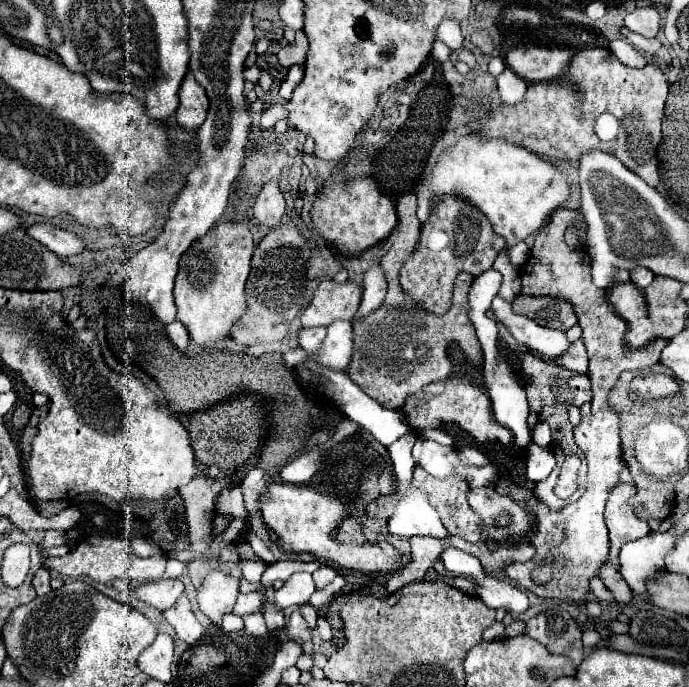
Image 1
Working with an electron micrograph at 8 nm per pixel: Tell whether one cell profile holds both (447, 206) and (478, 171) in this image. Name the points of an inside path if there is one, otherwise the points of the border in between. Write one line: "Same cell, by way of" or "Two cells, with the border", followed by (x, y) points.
Two cells, with the border (422, 224), (427, 222), (435, 200), (441, 199), (444, 195), (457, 195), (468, 200), (481, 212), (484, 212), (485, 216), (489, 219)

